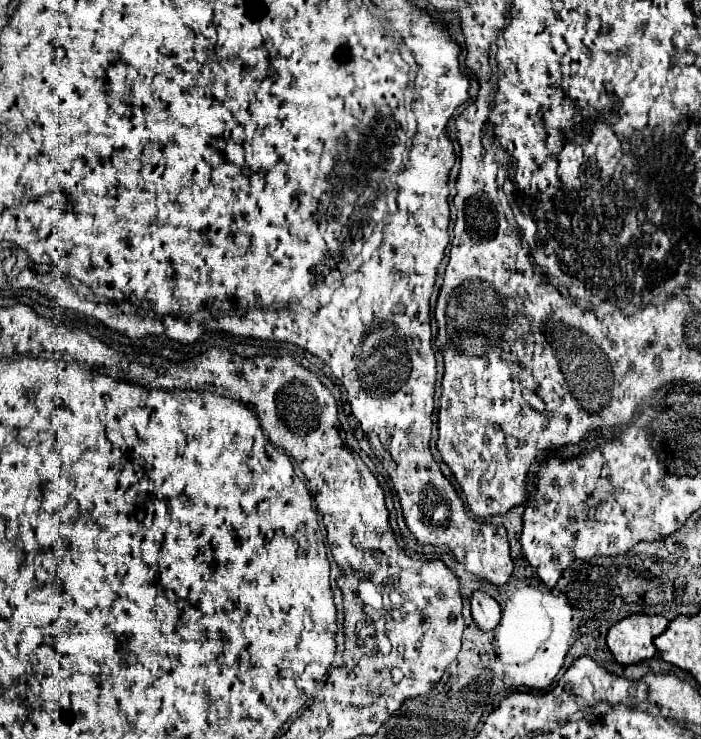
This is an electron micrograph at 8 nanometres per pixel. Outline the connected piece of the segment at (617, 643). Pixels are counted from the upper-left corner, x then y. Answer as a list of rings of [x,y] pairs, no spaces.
[[[632,614],[608,630],[606,644],[620,664],[638,664],[656,654],[654,638],[660,636],[666,626],[668,620],[664,620],[664,616]]]

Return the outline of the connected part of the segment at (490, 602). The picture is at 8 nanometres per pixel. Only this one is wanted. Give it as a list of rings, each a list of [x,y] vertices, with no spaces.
[[[486,592],[472,594],[472,618],[480,630],[492,630],[500,622],[500,604]]]

